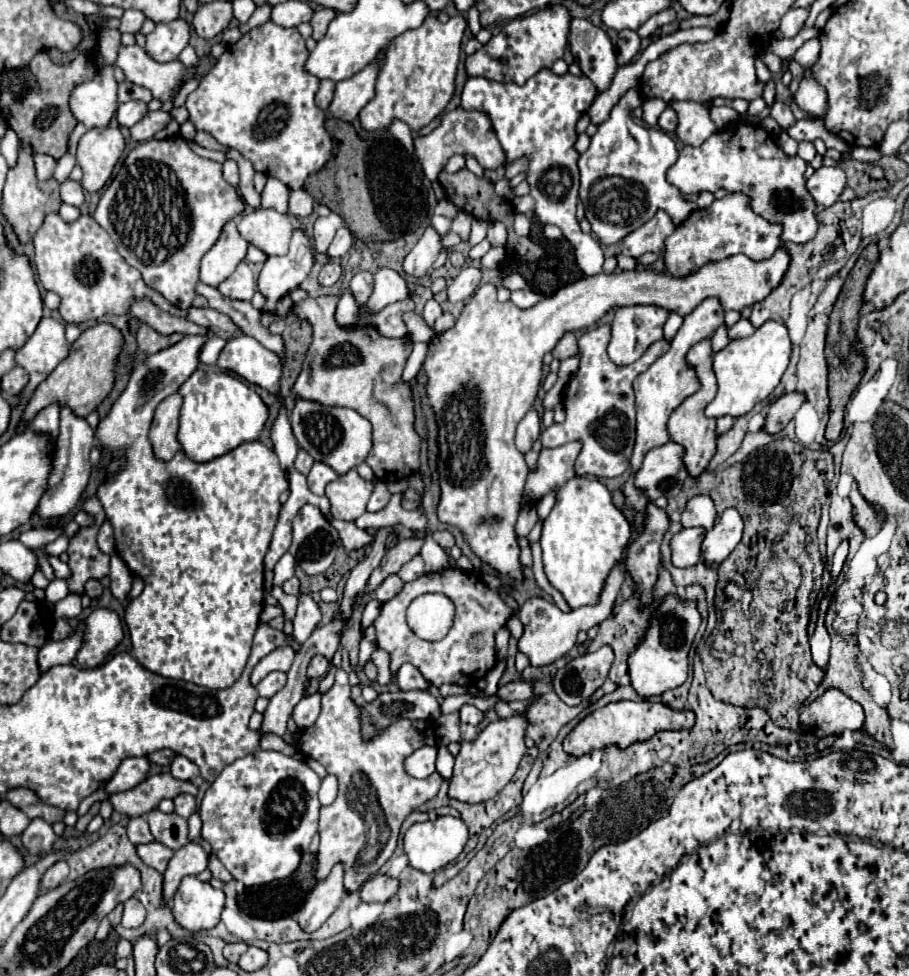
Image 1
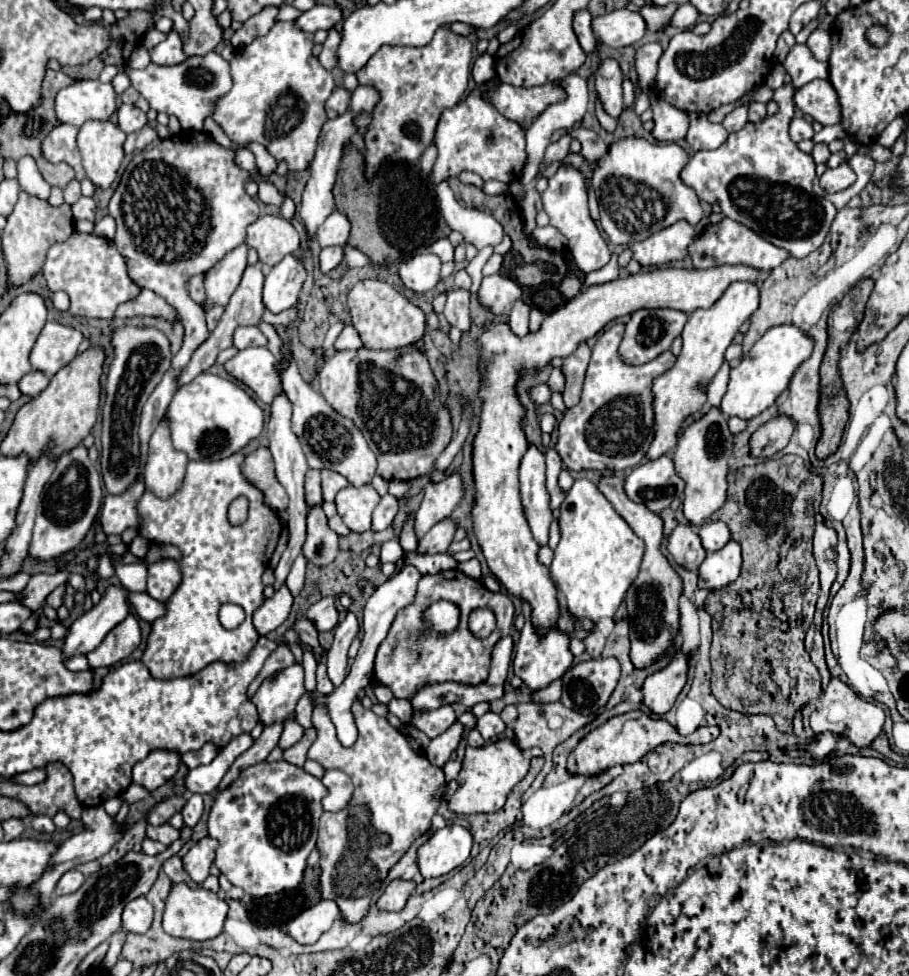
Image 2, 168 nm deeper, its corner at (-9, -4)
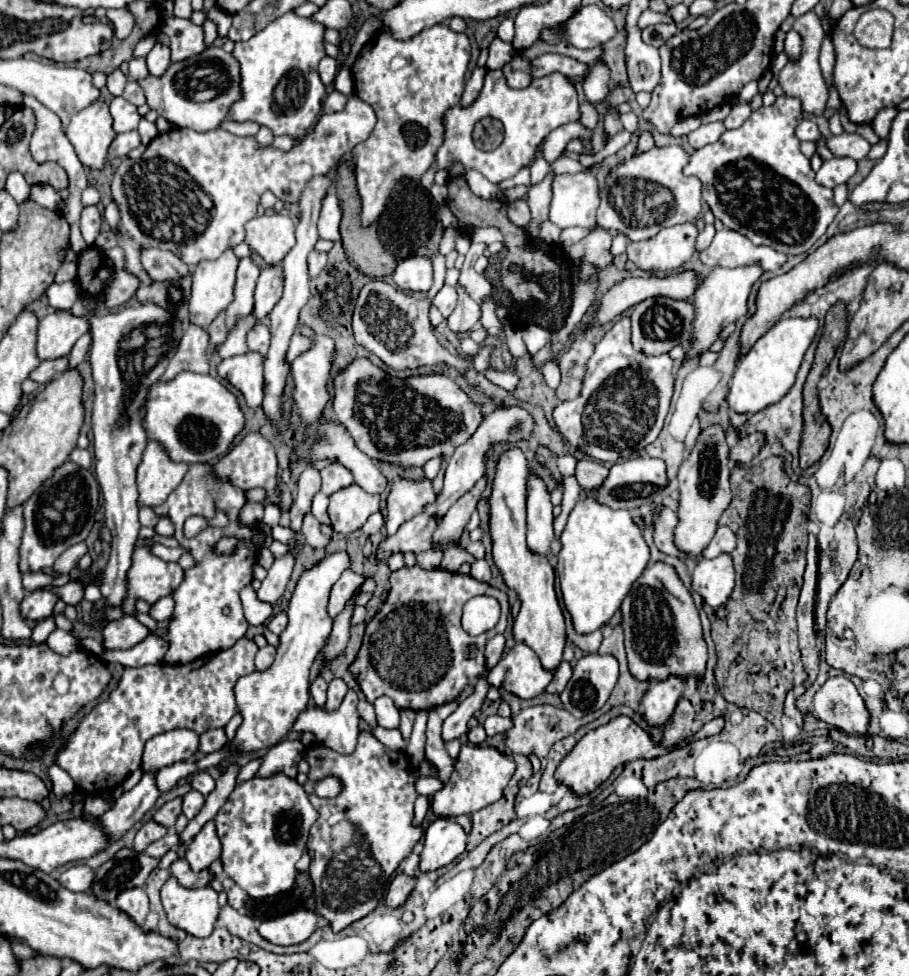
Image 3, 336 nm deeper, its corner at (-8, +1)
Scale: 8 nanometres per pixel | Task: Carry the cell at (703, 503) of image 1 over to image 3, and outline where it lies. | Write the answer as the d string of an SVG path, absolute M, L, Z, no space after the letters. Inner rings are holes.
M718 526L714 538L704 550L704 558L716 558L720 554L730 554L736 548L736 534L728 526Z

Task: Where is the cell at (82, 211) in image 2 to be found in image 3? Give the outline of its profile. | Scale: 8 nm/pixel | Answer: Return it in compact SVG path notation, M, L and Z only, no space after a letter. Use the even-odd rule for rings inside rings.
M88 206L82 210L82 218L80 218L80 228L82 228L82 236L86 240L86 244L94 244L96 236L100 234L100 226L102 226L102 216L98 212L96 206Z

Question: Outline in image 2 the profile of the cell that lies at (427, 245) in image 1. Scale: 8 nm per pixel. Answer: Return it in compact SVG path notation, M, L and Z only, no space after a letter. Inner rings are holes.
M415 255L407 263L399 265L399 275L405 287L427 293L439 283L441 273L441 259L437 255Z

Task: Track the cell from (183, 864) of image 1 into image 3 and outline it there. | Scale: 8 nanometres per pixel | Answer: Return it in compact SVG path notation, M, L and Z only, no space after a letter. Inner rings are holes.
M210 820L190 842L190 846L186 850L186 860L194 872L200 872L218 858L220 858L220 840L216 836L214 820Z

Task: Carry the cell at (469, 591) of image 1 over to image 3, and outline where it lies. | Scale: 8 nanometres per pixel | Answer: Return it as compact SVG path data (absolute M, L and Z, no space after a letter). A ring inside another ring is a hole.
M404 566L392 572L390 586L392 588L382 608L366 624L362 646L350 666L352 676L360 684L360 690L370 704L374 704L378 696L388 696L394 700L398 710L408 708L414 712L420 708L432 710L456 700L464 688L486 670L484 644L494 634L506 630L506 620L510 614L508 596L486 582L474 580L472 576L446 572L440 568L426 572L420 566ZM478 594L492 594L498 598L502 616L492 630L480 636L470 636L462 630L460 616L462 606ZM444 638L452 658L444 658Z

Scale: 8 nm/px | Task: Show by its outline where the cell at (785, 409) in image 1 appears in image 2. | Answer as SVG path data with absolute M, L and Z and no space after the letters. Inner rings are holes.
M775 417L763 423L751 437L751 455L767 459L781 451L795 431L793 421L789 417Z

